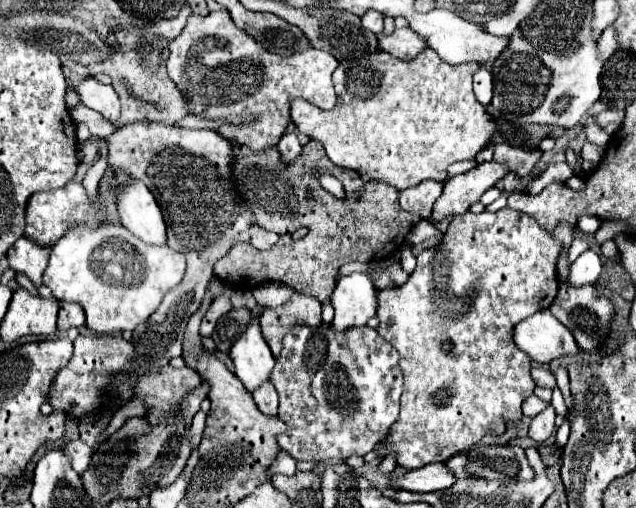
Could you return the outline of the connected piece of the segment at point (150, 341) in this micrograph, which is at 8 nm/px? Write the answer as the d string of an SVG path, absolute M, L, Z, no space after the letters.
M146 120L132 126L132 132L116 132L106 138L108 164L112 168L126 168L130 176L144 180L162 208L168 246L186 256L186 274L182 282L166 292L158 310L132 332L136 350L132 368L136 374L146 374L152 368L164 368L172 358L182 356L188 318L200 308L206 286L214 278L212 266L216 260L220 260L236 242L250 242L258 250L270 250L280 236L254 226L252 212L234 198L230 180L232 148L224 136L214 130L188 130Z

